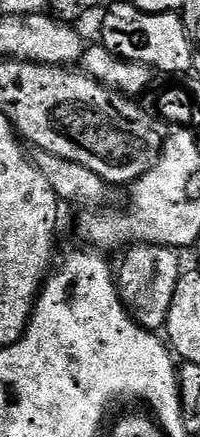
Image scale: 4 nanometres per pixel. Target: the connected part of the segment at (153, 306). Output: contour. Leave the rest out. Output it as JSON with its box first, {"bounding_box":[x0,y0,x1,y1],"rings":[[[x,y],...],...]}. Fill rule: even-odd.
{"bounding_box":[114,244,182,333],"rings":[[[138,244],[129,247],[124,254],[124,261],[120,268],[118,264],[118,271],[114,276],[120,300],[132,315],[135,324],[148,332],[159,333],[167,325],[170,302],[174,302],[174,290],[182,271],[182,265],[176,261],[177,253],[157,244]]]}

